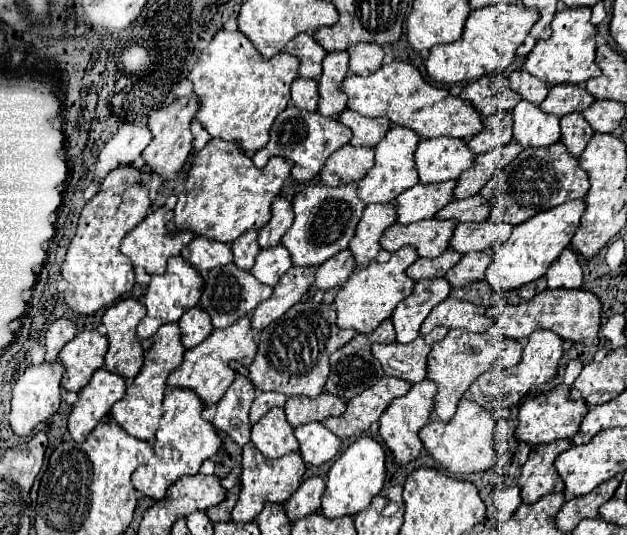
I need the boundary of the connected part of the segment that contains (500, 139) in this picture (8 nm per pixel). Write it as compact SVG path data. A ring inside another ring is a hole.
M497 111L489 117L485 117L485 131L477 133L467 145L473 153L485 153L489 149L495 149L495 147L501 147L501 145L507 145L511 139L513 139L513 133L511 133L511 121L513 121L513 115L509 111Z

